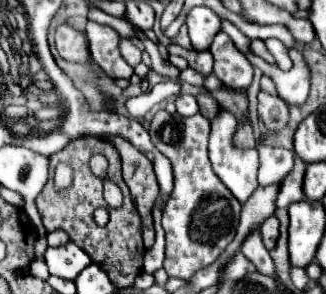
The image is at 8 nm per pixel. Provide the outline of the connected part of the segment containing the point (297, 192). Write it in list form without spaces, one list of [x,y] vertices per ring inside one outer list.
[[[295,158],[293,170],[285,176],[285,180],[281,184],[281,190],[279,190],[279,196],[277,196],[277,208],[285,208],[287,204],[305,200],[303,178],[305,178],[305,164],[299,158]]]

